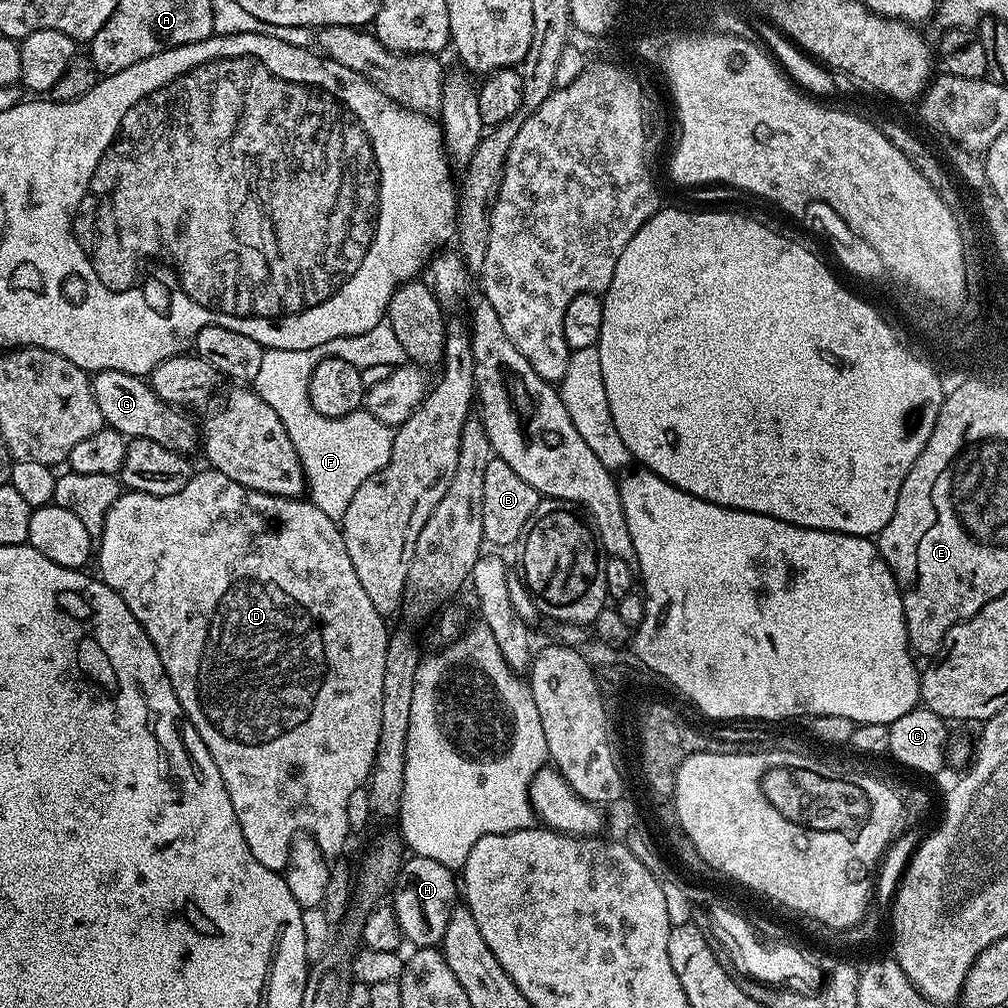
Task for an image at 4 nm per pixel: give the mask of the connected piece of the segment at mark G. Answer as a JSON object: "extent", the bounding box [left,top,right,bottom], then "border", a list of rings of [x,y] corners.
{"extent":[91,370,197,454],"border":[[[106,370],[95,373],[91,382],[94,402],[98,402],[98,410],[102,410],[102,418],[107,427],[118,430],[125,438],[150,438],[150,442],[158,442],[158,446],[166,446],[166,450],[185,454],[192,454],[195,448],[197,451],[197,425],[195,428],[191,418],[183,416],[179,407],[158,398],[147,379],[118,370]]]}

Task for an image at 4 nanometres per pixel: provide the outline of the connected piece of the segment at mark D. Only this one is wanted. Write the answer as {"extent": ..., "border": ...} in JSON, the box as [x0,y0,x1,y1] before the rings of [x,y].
{"extent":[98,471,390,873],"border":[[[197,471],[193,474],[190,482],[186,482],[186,486],[182,486],[182,490],[178,490],[178,494],[155,496],[131,490],[121,494],[114,502],[114,506],[110,506],[110,514],[106,514],[102,534],[98,537],[98,560],[100,556],[98,576],[106,586],[110,586],[110,590],[114,590],[118,594],[118,598],[122,598],[122,602],[126,602],[126,606],[130,606],[130,614],[134,614],[134,618],[138,618],[138,622],[142,626],[142,630],[146,630],[150,642],[154,642],[154,650],[158,650],[158,658],[162,658],[162,666],[170,678],[170,686],[174,690],[182,710],[187,714],[194,730],[198,730],[202,742],[206,742],[206,746],[210,750],[210,758],[214,758],[214,766],[218,766],[218,774],[222,774],[222,782],[226,782],[226,794],[230,794],[230,806],[234,806],[234,814],[238,814],[238,826],[242,826],[242,838],[246,838],[246,846],[250,846],[250,854],[254,854],[254,858],[258,858],[258,862],[262,862],[262,866],[283,873],[288,867],[288,855],[291,852],[292,840],[300,833],[312,836],[325,857],[336,858],[343,853],[340,851],[343,850],[344,843],[348,840],[348,831],[350,831],[347,820],[349,799],[353,797],[355,791],[363,789],[367,785],[368,778],[372,775],[374,754],[378,750],[378,734],[382,730],[382,673],[386,666],[386,646],[388,645],[390,628],[384,625],[387,624],[385,617],[381,616],[378,610],[374,610],[374,602],[370,602],[366,590],[362,587],[362,582],[358,582],[358,574],[354,574],[354,562],[350,562],[350,554],[346,554],[344,534],[337,521],[322,514],[322,510],[318,510],[318,506],[314,506],[307,499],[271,496],[265,492],[250,490],[246,486],[234,482],[234,478],[226,478],[226,474],[221,472],[207,471]]]}

